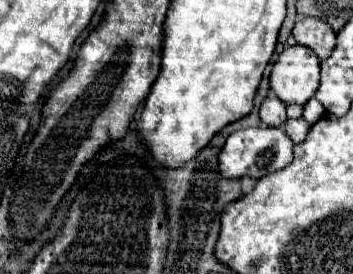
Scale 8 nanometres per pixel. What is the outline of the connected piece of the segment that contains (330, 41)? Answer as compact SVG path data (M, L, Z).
M313 16L299 18L293 28L293 36L297 44L309 46L319 56L319 60L325 60L335 44L335 32L331 26L325 20Z

